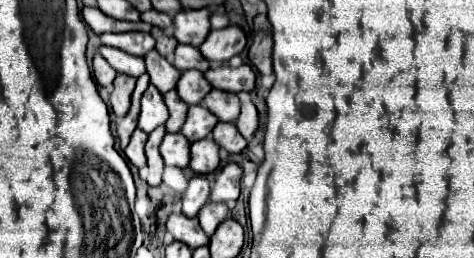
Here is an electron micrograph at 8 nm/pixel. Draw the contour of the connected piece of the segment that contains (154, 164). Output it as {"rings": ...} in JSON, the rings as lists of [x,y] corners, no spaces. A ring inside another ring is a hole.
{"rings":[[[158,126],[154,132],[150,132],[150,138],[146,142],[146,158],[148,158],[148,184],[150,186],[160,186],[162,182],[162,170],[164,170],[164,160],[160,156],[160,142],[166,134],[164,126]]]}

